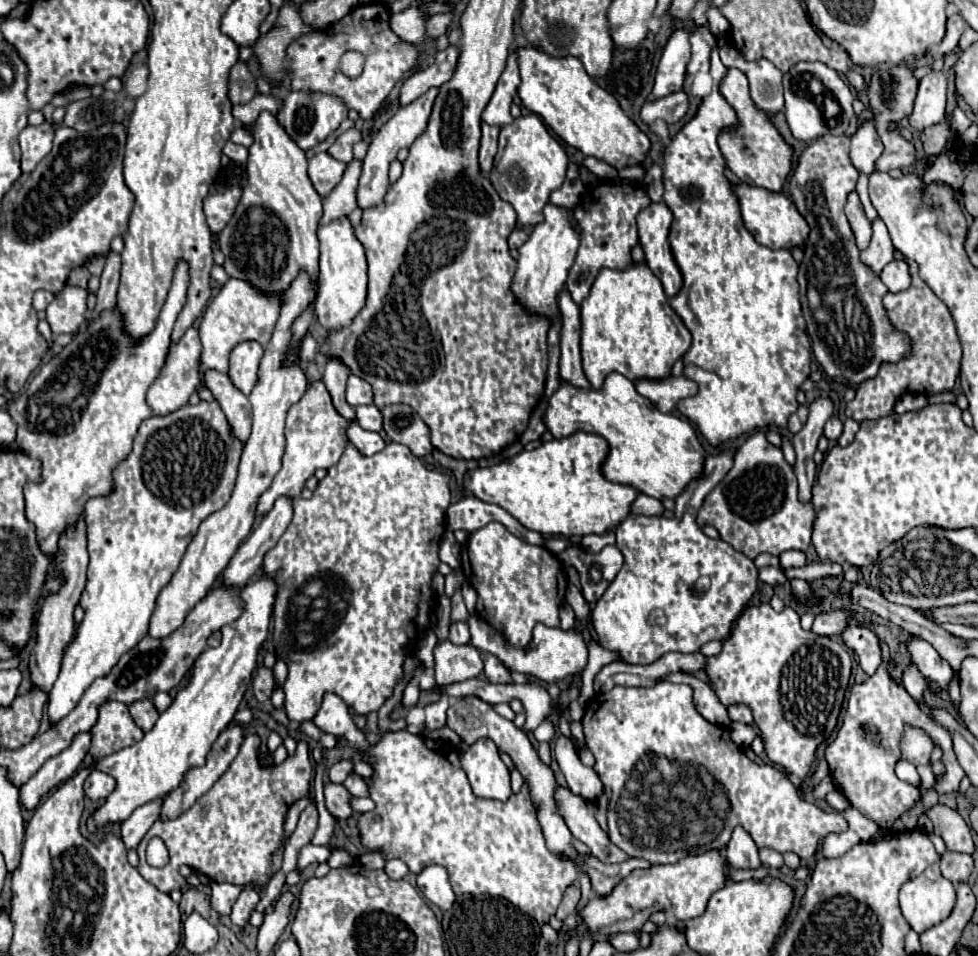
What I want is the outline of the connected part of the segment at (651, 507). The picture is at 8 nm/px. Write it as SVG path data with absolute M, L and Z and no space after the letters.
M639 495L631 507L631 511L635 515L655 515L655 517L661 517L665 513L665 507L659 499L653 499L649 495Z

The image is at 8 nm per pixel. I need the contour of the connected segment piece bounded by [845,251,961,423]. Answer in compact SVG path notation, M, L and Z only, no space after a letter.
M895 251L893 257L909 265L909 275L913 283L903 293L895 293L895 295L887 293L883 297L883 307L893 329L903 331L909 337L911 353L897 363L881 363L879 373L875 377L857 385L857 395L853 401L847 403L847 409L845 409L845 415L855 419L857 423L865 419L881 419L881 417L893 415L897 399L907 391L925 393L925 395L939 395L939 393L951 391L961 371L961 343L955 331L953 317L949 315L949 309L941 299L937 299L931 287L919 277L917 263L901 255L901 251Z

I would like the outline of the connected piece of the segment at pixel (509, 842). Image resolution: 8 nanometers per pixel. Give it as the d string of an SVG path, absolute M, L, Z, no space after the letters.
M327 691L323 695L321 709L315 715L313 723L321 731L331 733L339 739L347 739L353 747L371 753L371 767L375 773L369 793L377 807L375 811L363 813L359 817L361 843L367 849L383 849L387 859L403 859L409 865L411 873L417 873L421 871L421 867L431 863L443 865L449 871L455 895L489 893L493 897L505 897L515 907L537 919L537 923L547 923L549 917L555 915L565 889L577 879L579 869L575 861L555 855L547 849L537 817L537 807L533 807L529 785L523 785L521 791L511 795L507 801L477 799L473 797L467 775L459 763L459 753L447 741L435 741L425 739L421 735L413 735L409 731L397 731L383 735L381 741L375 745L367 745L363 733L355 727L351 719L349 707L333 691Z

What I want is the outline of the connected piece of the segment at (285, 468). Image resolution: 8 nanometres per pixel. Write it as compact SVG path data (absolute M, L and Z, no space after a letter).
M313 381L307 393L301 397L297 405L293 405L287 413L287 427L285 427L285 453L283 465L279 473L273 477L271 487L261 495L257 503L257 515L265 515L271 511L273 501L279 495L299 497L303 483L313 475L315 469L329 469L337 459L343 455L347 445L347 427L353 425L355 419L345 419L331 403L331 395L323 381Z

